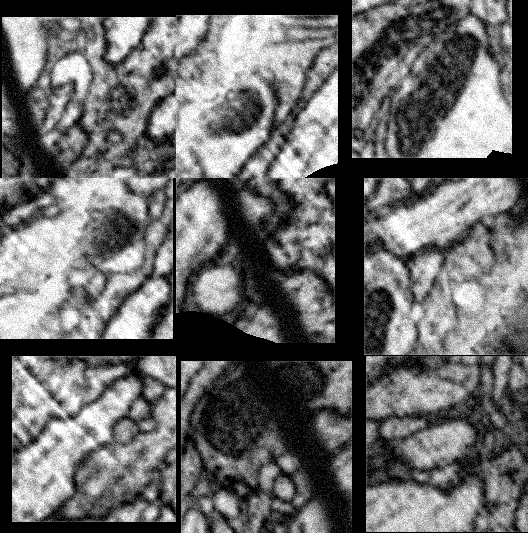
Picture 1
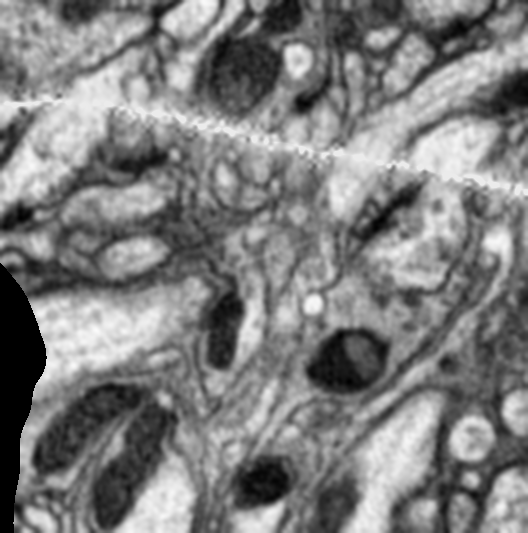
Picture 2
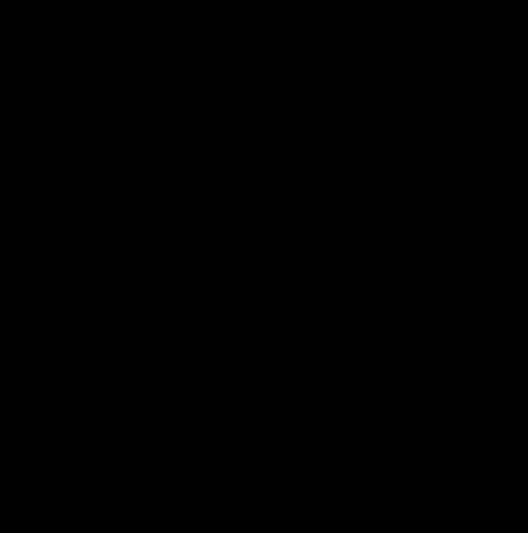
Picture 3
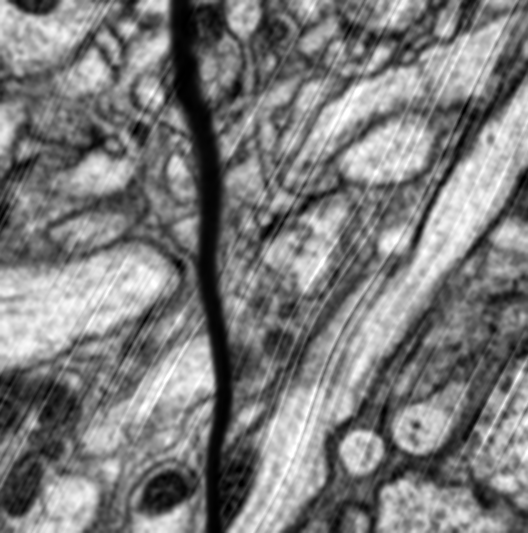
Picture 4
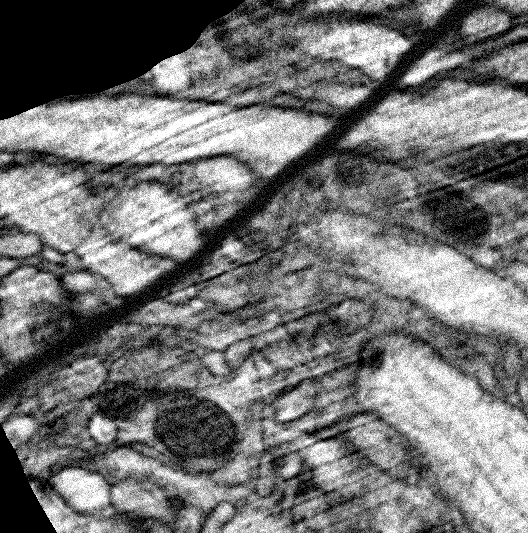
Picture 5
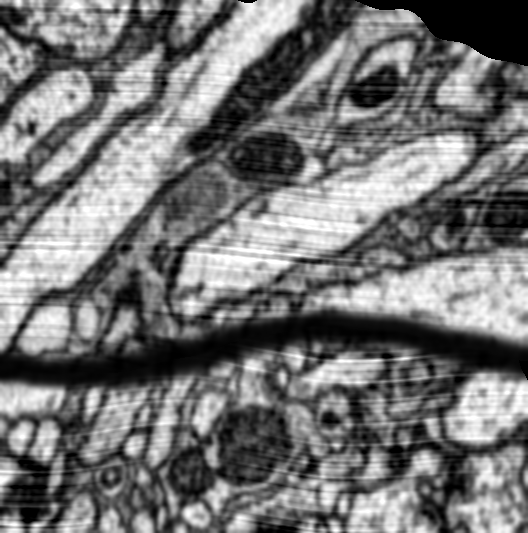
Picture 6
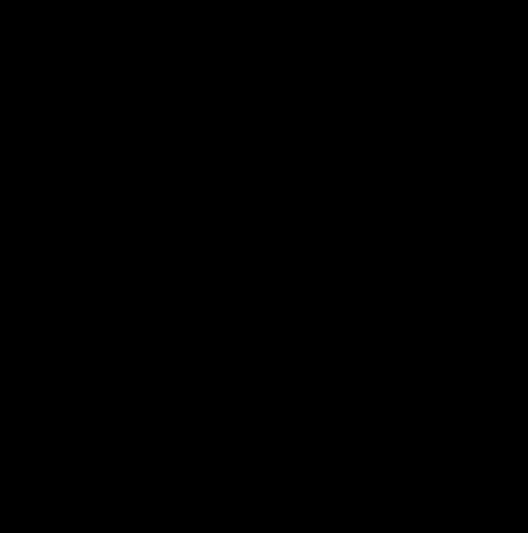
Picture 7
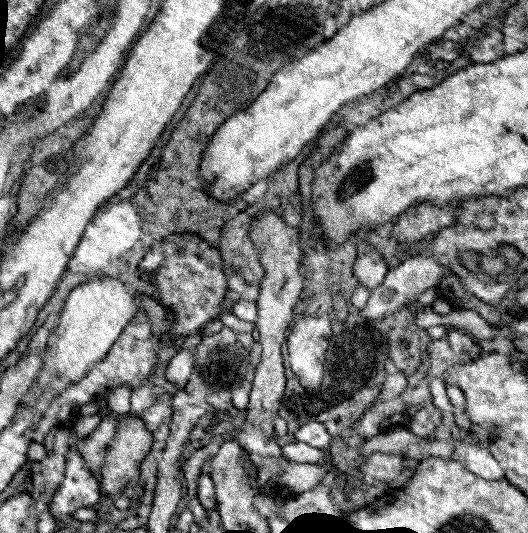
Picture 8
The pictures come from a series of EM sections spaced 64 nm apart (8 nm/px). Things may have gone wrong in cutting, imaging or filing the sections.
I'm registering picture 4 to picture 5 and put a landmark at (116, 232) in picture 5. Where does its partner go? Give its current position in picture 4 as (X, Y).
(409, 107)

